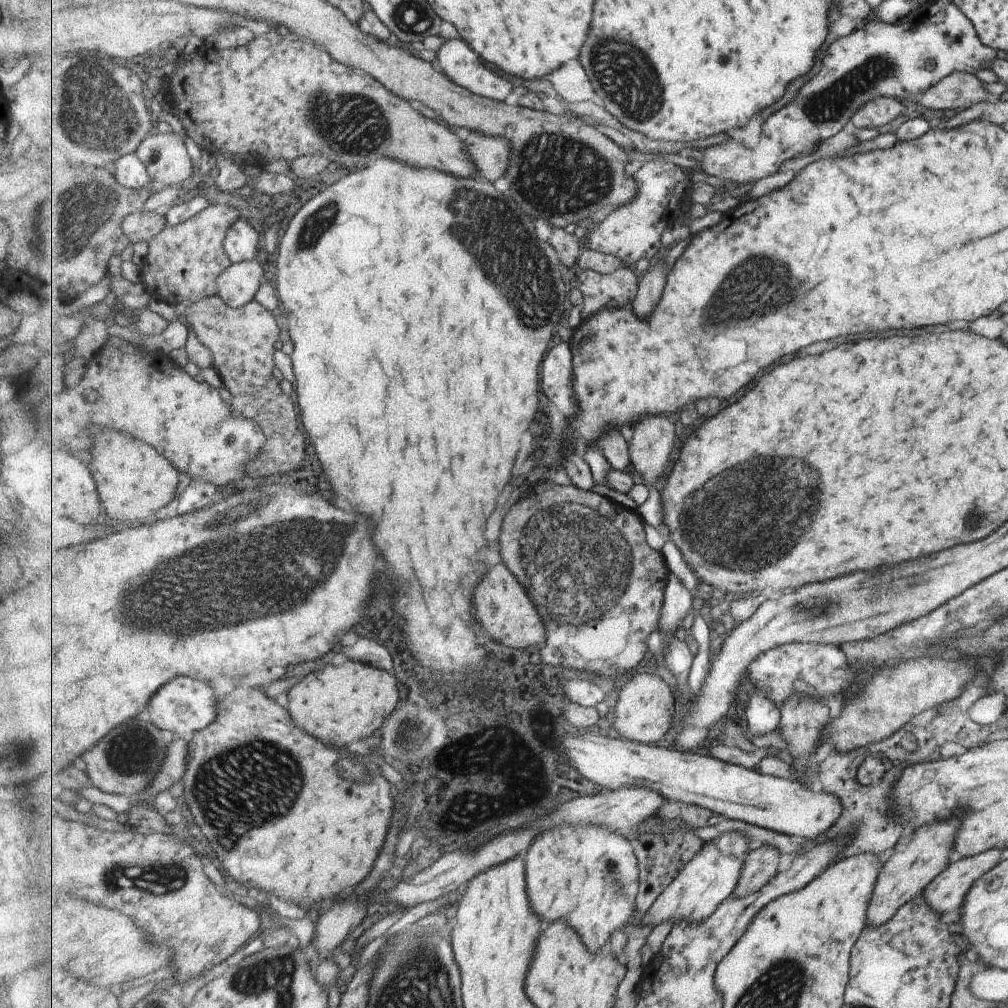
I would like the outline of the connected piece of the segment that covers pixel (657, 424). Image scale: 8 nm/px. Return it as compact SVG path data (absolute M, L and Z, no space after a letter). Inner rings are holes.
M667 416L645 418L633 430L633 444L629 444L629 452L635 474L643 476L647 488L655 486L665 474L670 474L667 468L669 468L669 464L674 464L673 460L677 456L677 426Z

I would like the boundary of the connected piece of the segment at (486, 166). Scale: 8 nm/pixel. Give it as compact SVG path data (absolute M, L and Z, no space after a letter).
M473 131L465 144L483 183L506 177L512 162L512 145L507 138Z

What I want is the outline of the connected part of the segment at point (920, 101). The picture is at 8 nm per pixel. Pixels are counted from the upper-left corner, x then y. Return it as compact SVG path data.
M953 71L941 78L938 83L920 93L913 106L926 109L964 108L985 101L989 93L982 88L983 82L964 71Z

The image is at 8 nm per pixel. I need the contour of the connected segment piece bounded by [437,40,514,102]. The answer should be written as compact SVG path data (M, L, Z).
M451 40L439 49L437 62L449 79L481 97L505 102L513 92L513 84L487 68L481 56L461 40Z

